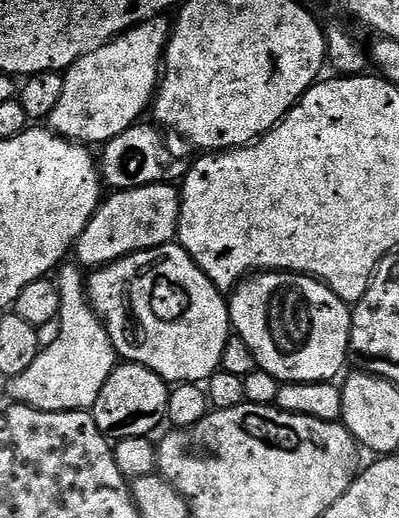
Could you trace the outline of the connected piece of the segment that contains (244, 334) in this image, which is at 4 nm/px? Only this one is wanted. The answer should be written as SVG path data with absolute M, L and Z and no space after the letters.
M258 272L234 287L228 298L233 333L252 348L258 369L268 372L279 383L334 382L346 366L350 354L351 307L317 278L289 272Z

